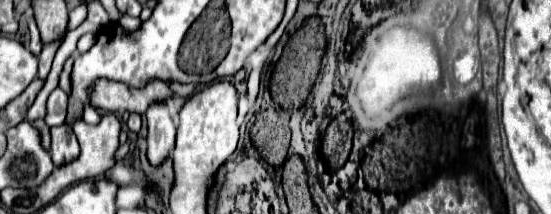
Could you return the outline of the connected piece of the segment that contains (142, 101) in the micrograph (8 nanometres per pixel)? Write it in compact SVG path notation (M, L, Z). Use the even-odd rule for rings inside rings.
M98 80L92 92L92 104L104 112L136 112L144 114L152 104L170 102L176 94L164 82L150 82L142 90L126 88L126 84L114 84L106 80Z

